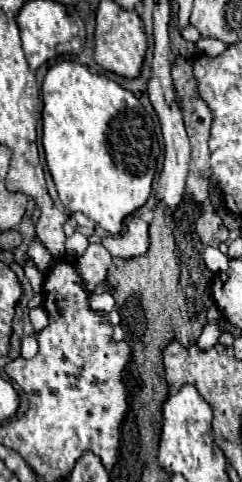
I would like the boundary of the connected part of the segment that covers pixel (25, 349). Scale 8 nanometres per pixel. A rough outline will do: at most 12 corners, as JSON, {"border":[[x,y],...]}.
{"border":[[33,334],[21,340],[21,358],[37,354],[37,340]]}

